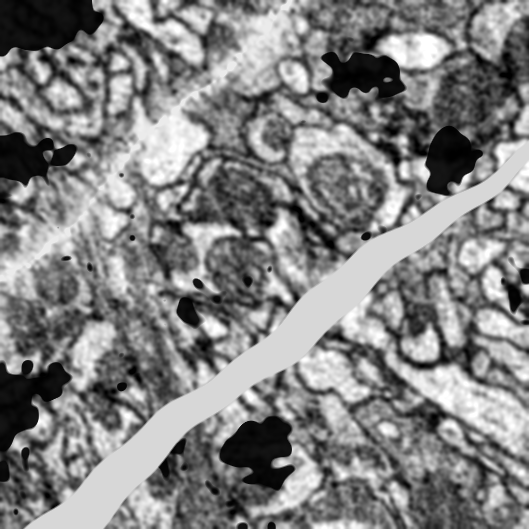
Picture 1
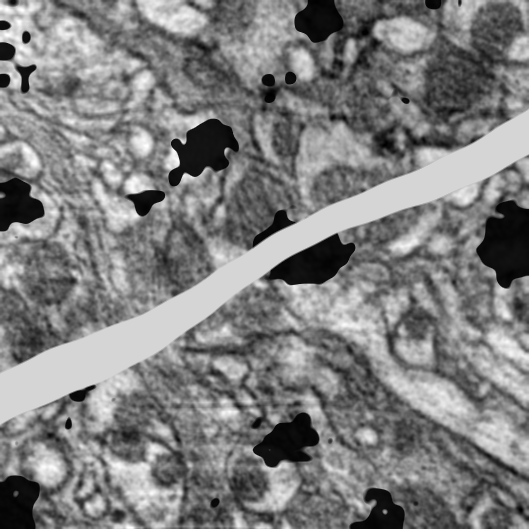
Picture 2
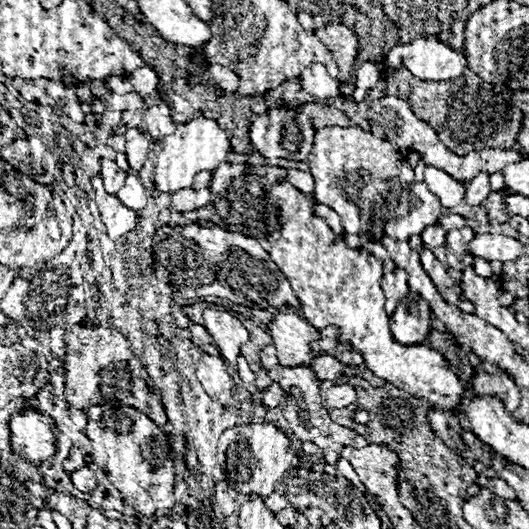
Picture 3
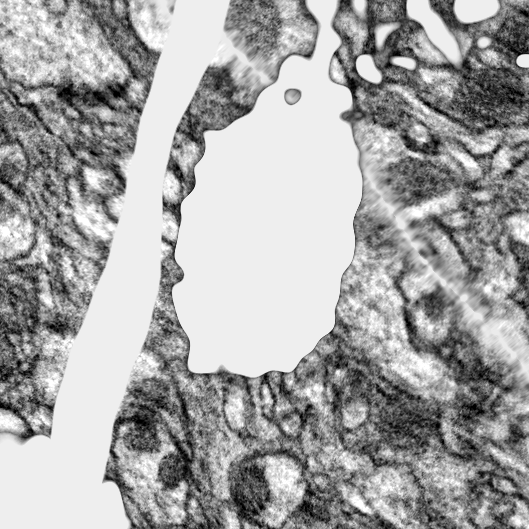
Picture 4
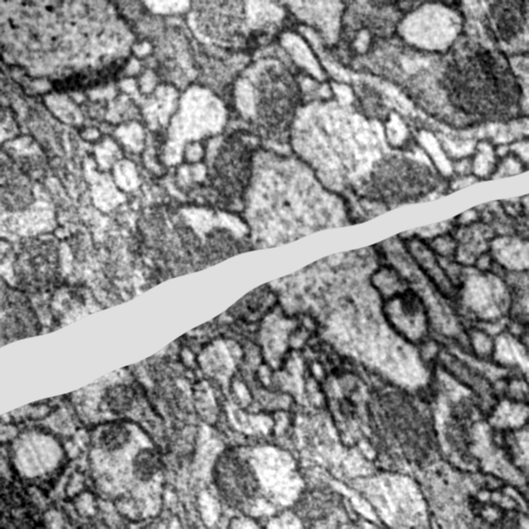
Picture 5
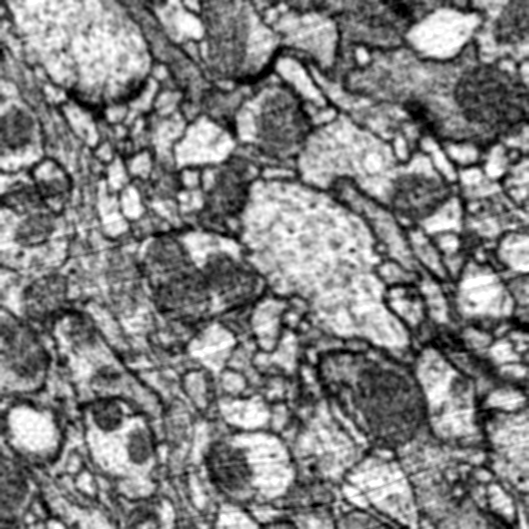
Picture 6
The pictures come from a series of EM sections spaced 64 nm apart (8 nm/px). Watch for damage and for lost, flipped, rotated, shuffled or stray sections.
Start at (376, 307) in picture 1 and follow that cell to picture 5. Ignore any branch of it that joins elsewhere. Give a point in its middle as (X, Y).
(387, 280)

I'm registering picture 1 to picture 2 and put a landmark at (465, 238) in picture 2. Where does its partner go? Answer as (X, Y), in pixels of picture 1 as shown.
(450, 234)

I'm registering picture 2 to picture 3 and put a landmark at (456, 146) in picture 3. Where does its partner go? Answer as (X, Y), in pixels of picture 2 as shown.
(446, 115)

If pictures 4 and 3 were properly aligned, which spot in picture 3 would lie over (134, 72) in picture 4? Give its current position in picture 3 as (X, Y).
(146, 58)

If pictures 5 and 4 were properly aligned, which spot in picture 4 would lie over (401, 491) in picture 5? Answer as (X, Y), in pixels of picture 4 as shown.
(398, 481)

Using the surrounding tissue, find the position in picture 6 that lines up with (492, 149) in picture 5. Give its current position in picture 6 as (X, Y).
(499, 157)

